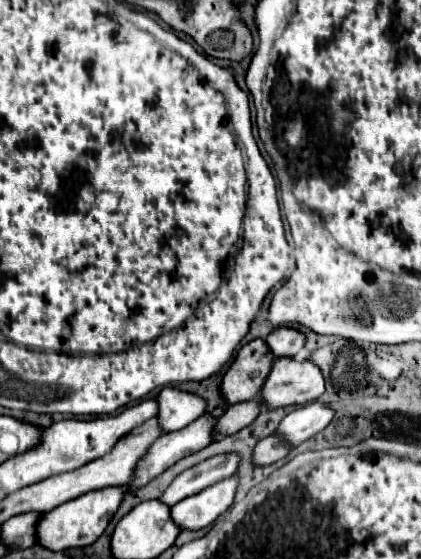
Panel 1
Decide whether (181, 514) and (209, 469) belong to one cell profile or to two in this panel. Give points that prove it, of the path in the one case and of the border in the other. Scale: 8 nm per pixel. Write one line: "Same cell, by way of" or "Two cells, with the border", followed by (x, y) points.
Two cells, with the border (170, 507), (185, 500), (188, 496), (203, 492), (206, 488), (230, 476), (235, 476), (237, 473)

